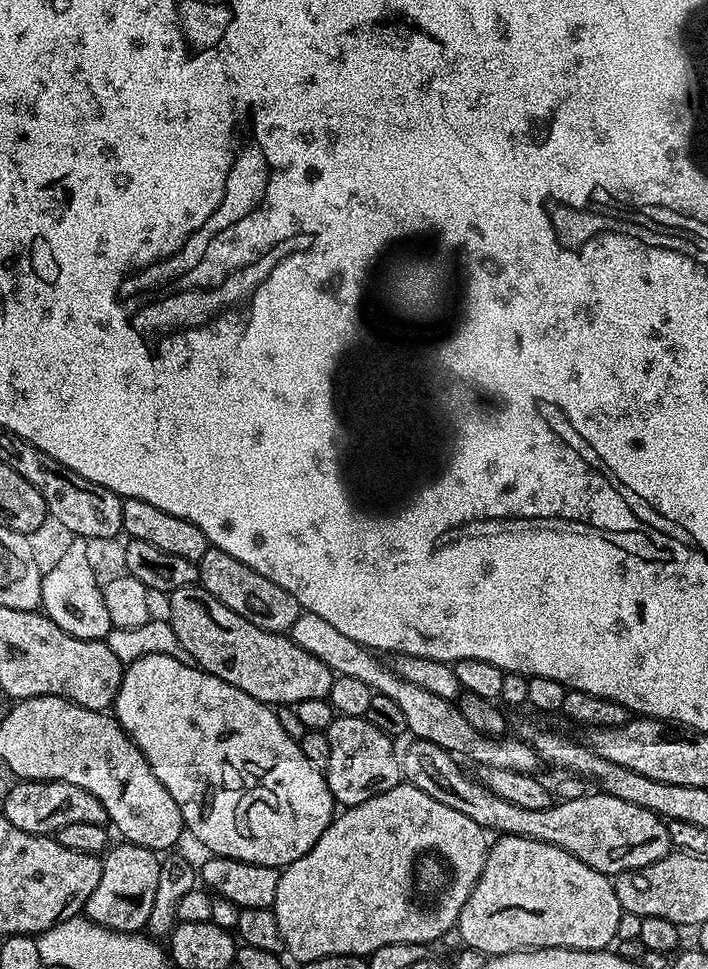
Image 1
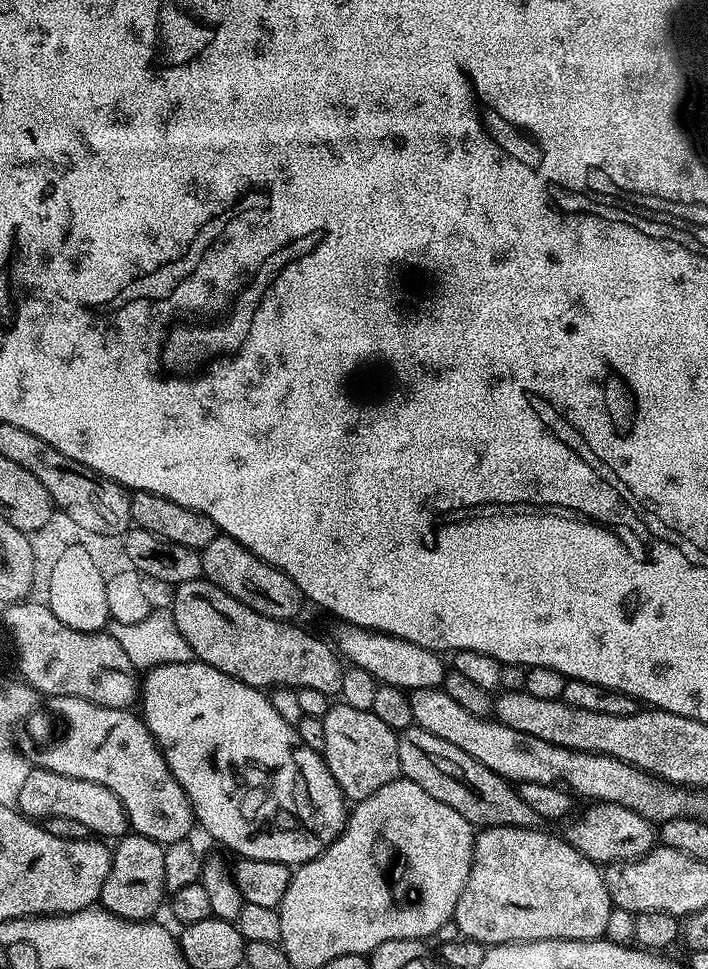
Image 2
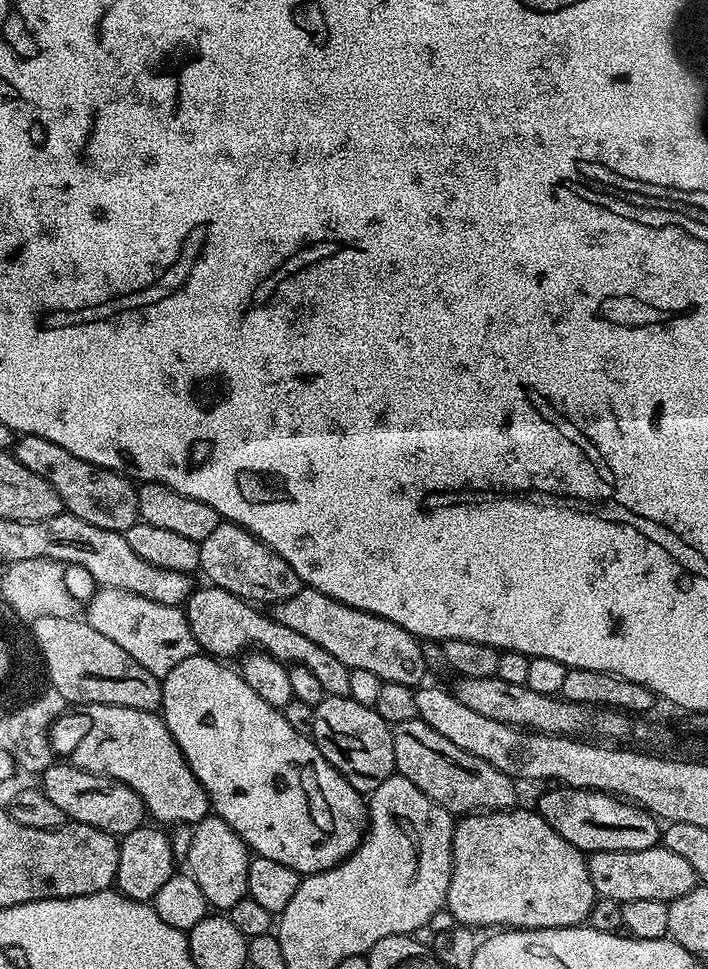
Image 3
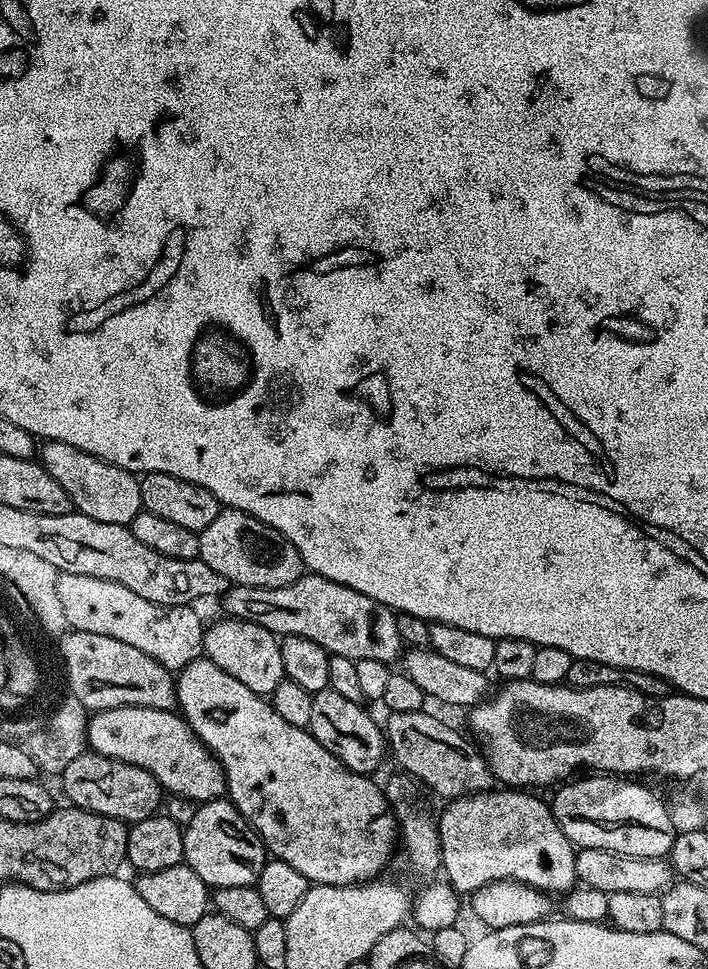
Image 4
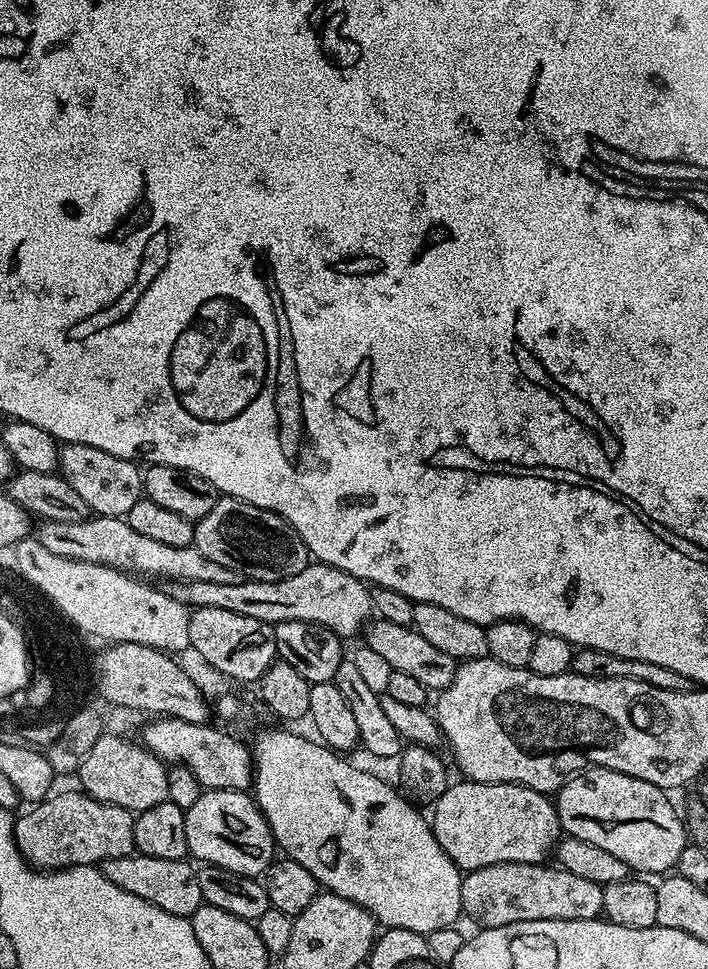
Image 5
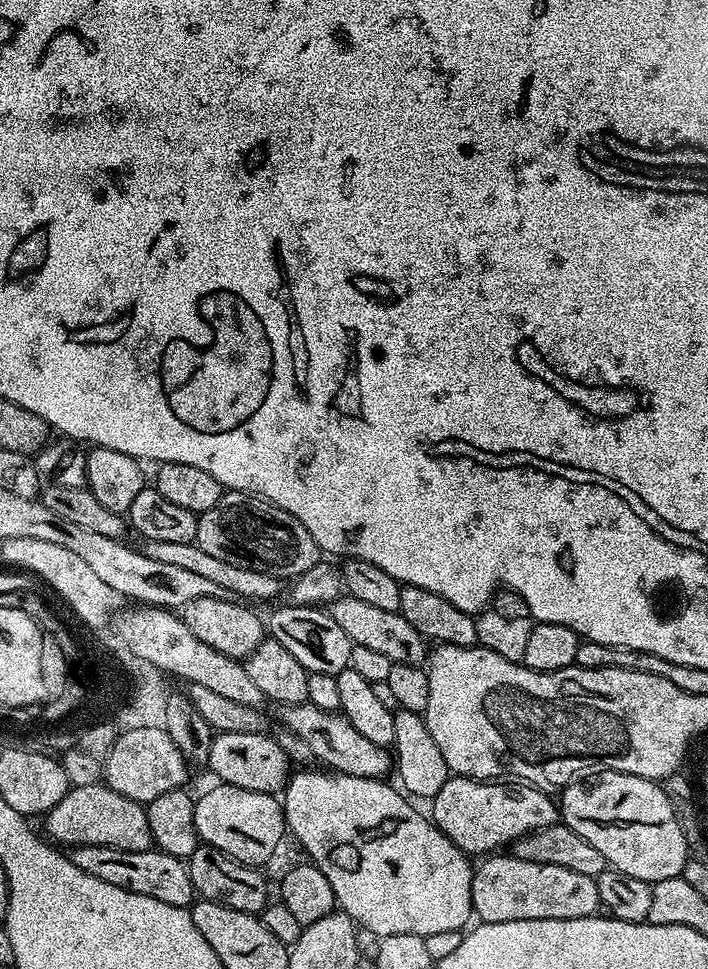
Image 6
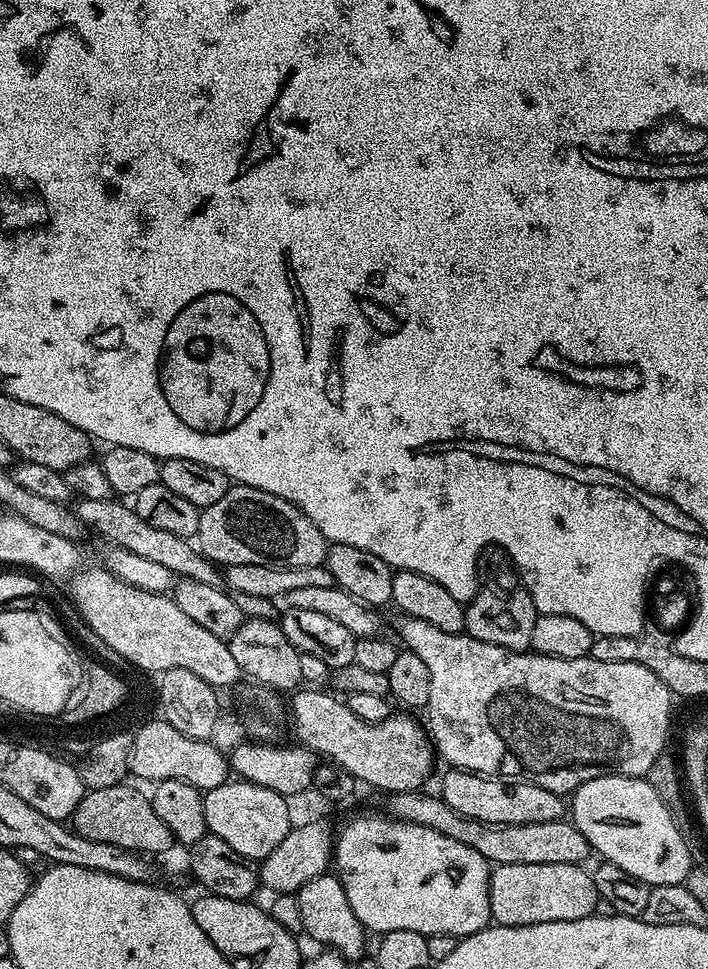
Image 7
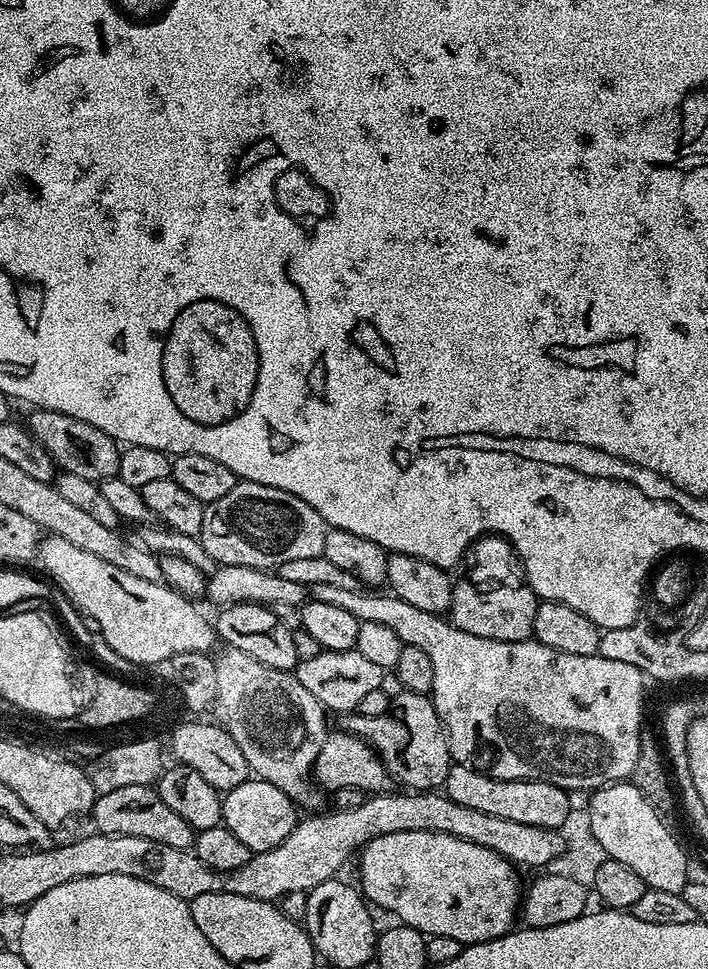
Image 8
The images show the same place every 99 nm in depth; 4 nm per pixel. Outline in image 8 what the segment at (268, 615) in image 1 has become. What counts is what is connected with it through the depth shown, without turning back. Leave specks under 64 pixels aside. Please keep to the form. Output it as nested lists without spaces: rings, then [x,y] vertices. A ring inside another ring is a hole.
[[[240,480],[218,502],[204,505],[204,528],[200,532],[200,545],[216,560],[217,565],[250,566],[251,568],[279,569],[282,562],[294,558],[318,558],[329,532],[322,514],[302,498],[274,486]]]

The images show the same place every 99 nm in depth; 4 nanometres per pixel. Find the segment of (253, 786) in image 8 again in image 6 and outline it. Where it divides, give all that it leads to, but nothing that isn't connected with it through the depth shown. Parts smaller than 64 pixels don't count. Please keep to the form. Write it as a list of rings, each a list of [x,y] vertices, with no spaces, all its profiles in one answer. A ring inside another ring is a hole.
[[[217,783],[195,801],[194,826],[203,843],[230,854],[243,864],[264,866],[286,840],[283,803],[271,792],[242,790],[238,786]]]

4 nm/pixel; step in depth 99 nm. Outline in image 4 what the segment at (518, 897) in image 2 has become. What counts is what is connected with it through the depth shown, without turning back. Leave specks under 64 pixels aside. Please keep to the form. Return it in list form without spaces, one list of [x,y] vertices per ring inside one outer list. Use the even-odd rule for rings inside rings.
[[[528,790],[473,792],[447,801],[438,815],[440,830],[440,862],[447,883],[457,894],[471,894],[488,883],[516,880],[547,894],[568,894],[577,887],[576,854],[572,841],[566,838],[560,823],[554,818],[549,801],[539,800]]]

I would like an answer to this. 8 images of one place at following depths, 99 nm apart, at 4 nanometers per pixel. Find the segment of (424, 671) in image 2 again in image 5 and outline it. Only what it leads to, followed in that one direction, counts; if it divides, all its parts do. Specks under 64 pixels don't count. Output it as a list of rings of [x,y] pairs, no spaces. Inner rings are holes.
[[[310,562],[298,570],[298,574],[290,574],[290,578],[274,582],[242,578],[236,584],[190,582],[177,583],[173,588],[176,589],[171,589],[170,595],[192,610],[218,607],[273,626],[282,622],[306,622],[324,628],[337,638],[356,636],[359,632],[361,635],[374,612],[369,585],[334,566],[319,562]]]

